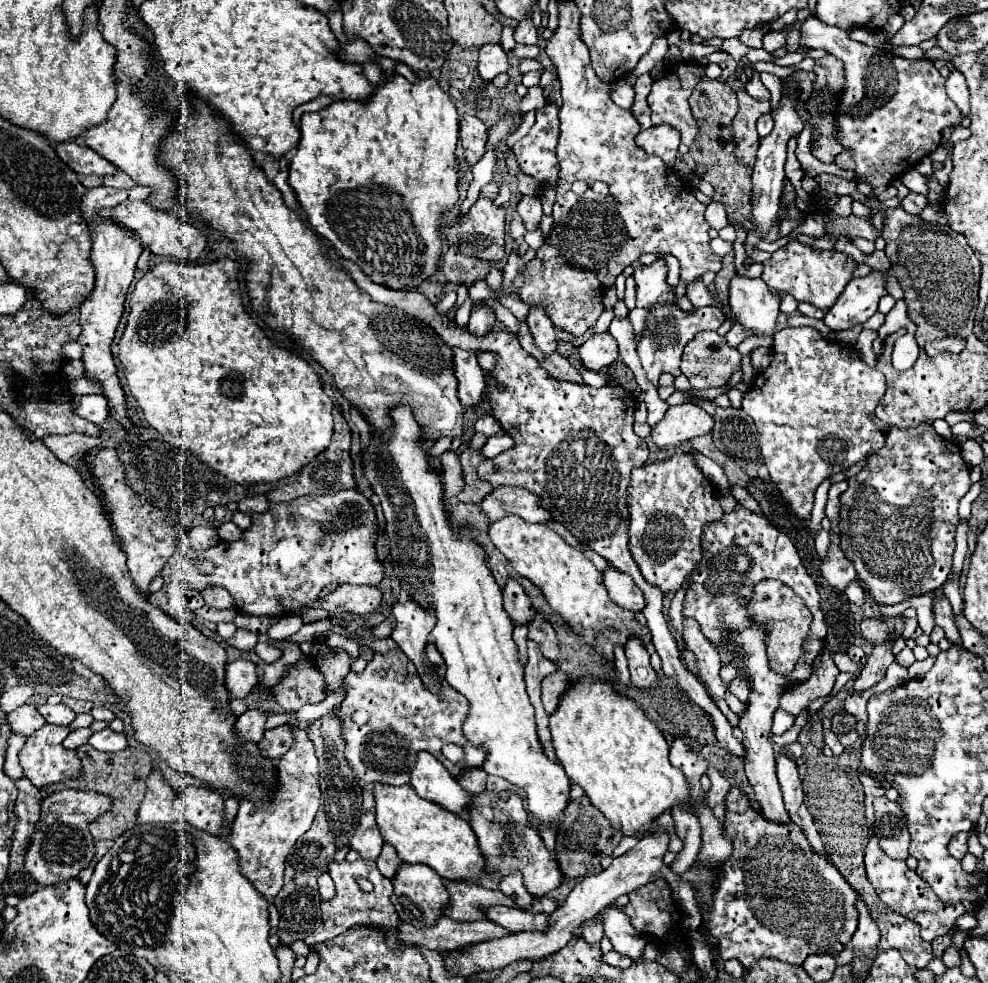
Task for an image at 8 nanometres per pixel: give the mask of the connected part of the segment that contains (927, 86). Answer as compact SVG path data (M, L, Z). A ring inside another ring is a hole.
M807 17L803 23L799 23L799 33L801 33L801 45L813 49L815 47L825 49L845 63L847 83L839 95L839 103L835 111L835 133L833 133L835 141L843 145L843 151L835 157L835 165L841 169L855 171L853 177L855 183L869 183L873 189L871 197L885 191L893 179L913 169L923 157L931 155L941 145L941 133L945 127L959 125L961 111L947 97L945 77L937 71L937 67L931 61L927 59L909 61L881 47L869 47L857 43L849 37L847 31L839 27L827 27L817 17Z

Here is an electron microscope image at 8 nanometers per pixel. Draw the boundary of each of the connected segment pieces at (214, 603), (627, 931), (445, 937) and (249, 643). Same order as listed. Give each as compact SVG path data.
M209 587L205 591L201 591L205 603L209 607L215 607L215 609L233 609L233 599L231 595L227 593L225 587Z
M615 905L605 907L595 917L583 921L581 927L589 927L595 921L601 921L603 933L605 933L605 937L611 939L615 951L629 955L631 959L641 959L641 953L643 953L643 947L645 947L645 937L639 931L633 929L633 925L629 923L627 915L621 909L617 909Z
M443 915L437 919L437 923L433 927L425 927L425 929L415 929L411 923L399 921L395 935L399 935L399 939L405 943L413 943L413 945L419 945L425 949L455 951L469 943L505 937L505 935L509 935L509 931L487 919L463 923L463 921L453 921Z
M237 629L237 633L231 639L227 639L229 645L233 645L237 649L247 649L247 651L253 649L257 645L257 641L259 641L259 635L245 631L245 629Z

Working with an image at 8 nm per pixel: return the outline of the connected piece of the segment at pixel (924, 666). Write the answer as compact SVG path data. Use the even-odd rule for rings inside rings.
M927 657L925 661L915 661L911 667L909 667L909 677L913 679L913 677L923 677L931 667L933 667L933 663L935 663L935 659L931 659L931 657Z

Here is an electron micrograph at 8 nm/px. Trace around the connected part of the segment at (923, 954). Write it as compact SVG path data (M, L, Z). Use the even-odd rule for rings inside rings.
M885 913L877 919L877 927L881 929L881 949L895 947L909 965L927 967L933 957L931 943L919 935L921 927L915 921L899 913Z

